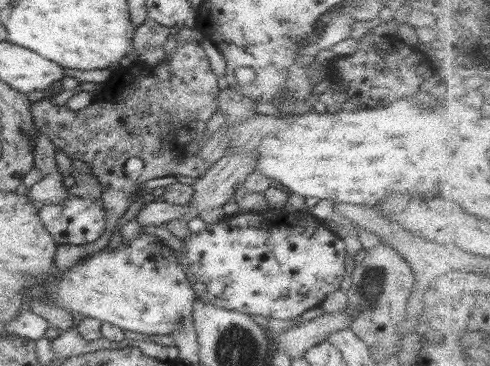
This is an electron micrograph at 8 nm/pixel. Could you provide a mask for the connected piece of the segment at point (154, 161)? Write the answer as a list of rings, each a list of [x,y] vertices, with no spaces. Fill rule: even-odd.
[[[176,40],[175,52],[165,55],[152,66],[137,61],[131,66],[127,63],[126,59],[111,69],[110,79],[98,87],[97,96],[81,110],[56,107],[51,103],[51,95],[30,105],[36,130],[46,136],[54,148],[68,155],[69,160],[85,162],[102,190],[99,200],[103,203],[105,217],[103,234],[84,245],[57,245],[53,262],[59,272],[65,272],[97,251],[106,249],[115,224],[130,206],[131,195],[145,180],[177,174],[196,179],[211,166],[196,156],[197,151],[189,157],[185,155],[190,142],[202,139],[205,123],[218,108],[217,77],[211,71],[200,43]],[[129,158],[140,158],[142,169],[125,173],[123,164]]]

